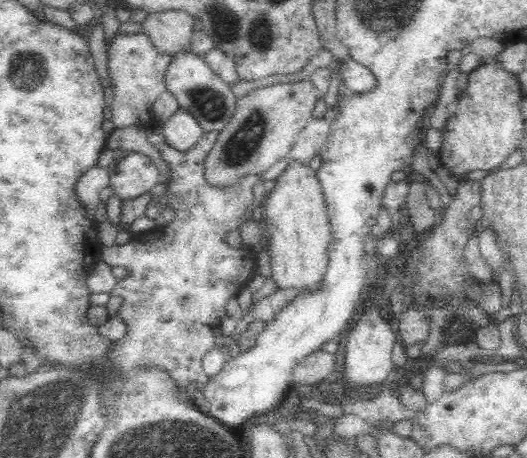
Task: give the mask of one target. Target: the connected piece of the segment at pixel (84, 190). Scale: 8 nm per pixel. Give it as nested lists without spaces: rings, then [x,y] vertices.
[[[93,166],[83,173],[77,181],[75,192],[79,194],[81,202],[87,206],[89,217],[95,215],[97,205],[99,205],[99,193],[102,189],[110,186],[111,171],[109,168]]]

